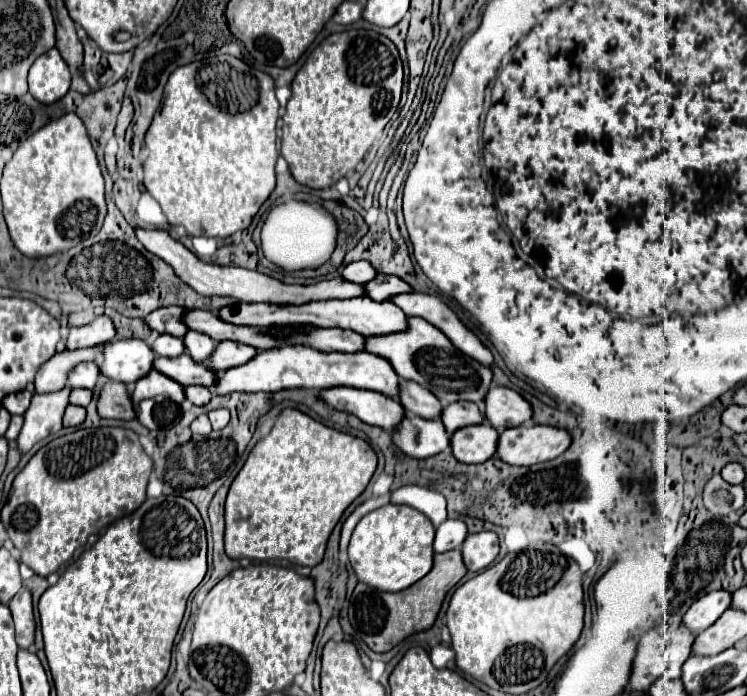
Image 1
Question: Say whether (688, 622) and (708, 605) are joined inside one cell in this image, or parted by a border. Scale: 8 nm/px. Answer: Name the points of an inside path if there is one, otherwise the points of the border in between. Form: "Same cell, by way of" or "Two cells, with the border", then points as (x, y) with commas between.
Same cell, by way of (697, 613)

